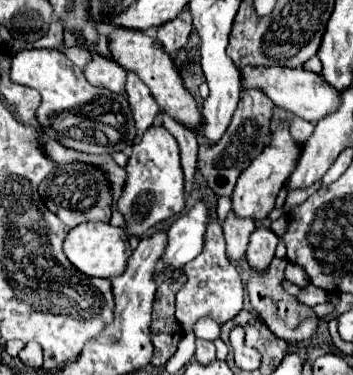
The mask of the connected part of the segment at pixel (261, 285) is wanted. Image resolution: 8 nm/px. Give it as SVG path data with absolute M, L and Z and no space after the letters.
M274 258L274 262L270 264L270 270L264 276L252 274L252 278L248 280L248 296L250 302L254 306L254 310L258 312L258 316L268 324L268 328L278 336L284 338L286 342L302 342L302 340L310 340L312 336L318 334L318 322L320 318L316 316L316 312L312 310L312 306L306 306L302 302L298 302L296 296L290 296L282 290L282 280L284 280L284 268L286 268L288 260L286 258Z

